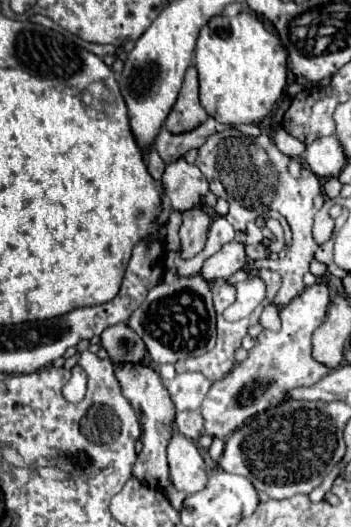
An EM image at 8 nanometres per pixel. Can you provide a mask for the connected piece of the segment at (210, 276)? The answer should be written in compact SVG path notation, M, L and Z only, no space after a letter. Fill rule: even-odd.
M227 242L217 254L205 260L201 274L207 278L207 282L213 282L217 278L229 278L237 270L241 270L247 264L245 244L241 242Z

